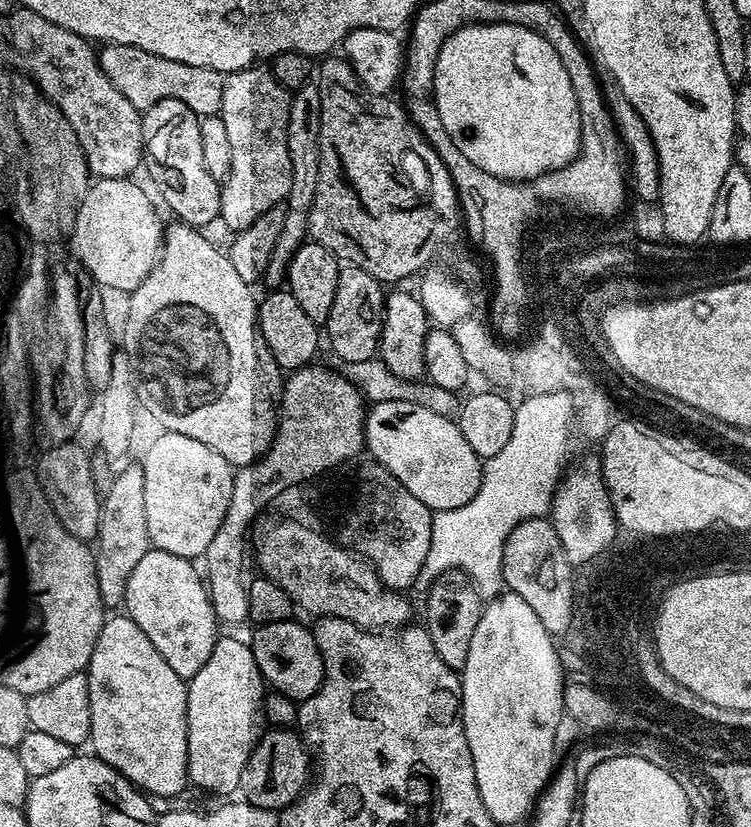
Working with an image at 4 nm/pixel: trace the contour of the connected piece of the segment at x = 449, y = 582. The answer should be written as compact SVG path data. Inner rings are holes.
M455 570L444 572L431 581L427 588L426 627L434 642L434 648L438 650L438 654L448 666L462 670L466 666L466 654L470 650L470 641L474 638L474 626L478 626L478 618L484 612L485 601L465 572Z

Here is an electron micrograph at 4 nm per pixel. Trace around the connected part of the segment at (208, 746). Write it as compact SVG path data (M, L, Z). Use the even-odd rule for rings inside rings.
M221 635L216 641L214 650L210 654L210 662L206 662L206 666L202 666L202 670L198 670L198 674L194 674L191 680L187 681L188 685L188 779L193 785L197 784L200 788L205 788L208 792L236 792L240 786L242 778L242 770L246 770L246 762L250 758L250 754L254 750L254 746L260 741L262 735L262 727L265 723L264 718L264 698L266 695L266 685L264 675L258 670L258 662L252 653L251 643L247 639L239 640L236 636Z

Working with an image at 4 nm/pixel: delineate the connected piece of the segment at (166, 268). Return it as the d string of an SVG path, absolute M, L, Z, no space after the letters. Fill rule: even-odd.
M175 222L176 224L169 223L166 228L165 242L164 242L164 252L160 255L160 263L157 264L155 270L153 270L148 277L146 282L142 282L142 286L138 286L130 293L127 297L128 300L128 328L132 331L132 344L136 347L136 352L134 351L134 360L138 365L138 371L140 374L140 379L142 381L142 387L146 393L147 399L151 401L153 405L157 404L166 415L172 416L174 423L174 431L178 434L186 434L186 438L198 438L198 442L206 442L206 446L210 446L214 450L218 450L222 454L222 458L226 458L226 462L230 462L233 469L239 470L244 468L248 464L253 464L254 461L260 459L261 456L267 452L268 448L272 445L272 440L276 437L276 432L278 429L278 405L282 400L282 369L278 366L278 362L274 358L274 354L270 350L270 346L266 346L266 338L262 334L260 329L260 305L258 303L258 296L252 293L253 285L242 278L242 274L238 274L238 270L234 270L234 262L228 257L227 251L223 247L219 248L212 240L207 240L203 235L205 234L201 229L194 228L190 224L185 224L183 222Z

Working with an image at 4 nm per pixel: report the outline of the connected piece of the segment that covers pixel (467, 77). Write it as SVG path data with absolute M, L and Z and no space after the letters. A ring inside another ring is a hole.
M467 24L458 30L445 42L436 63L436 77L434 78L434 92L438 115L442 117L442 126L446 126L446 134L454 138L454 146L484 172L497 176L499 180L525 181L547 172L563 170L580 154L580 107L574 98L574 86L570 82L570 74L566 74L566 66L562 66L562 58L546 42L541 32L530 30L526 26L513 24Z

